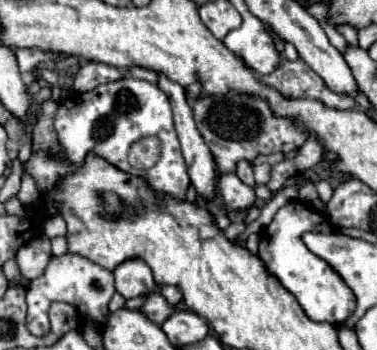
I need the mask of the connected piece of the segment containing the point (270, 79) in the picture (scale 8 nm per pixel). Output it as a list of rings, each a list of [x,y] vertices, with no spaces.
[[[282,58],[280,66],[272,74],[262,76],[260,80],[280,90],[286,98],[316,98],[330,108],[340,108],[340,110],[354,108],[354,102],[350,102],[348,96],[330,92],[324,80],[304,60],[290,62]]]

